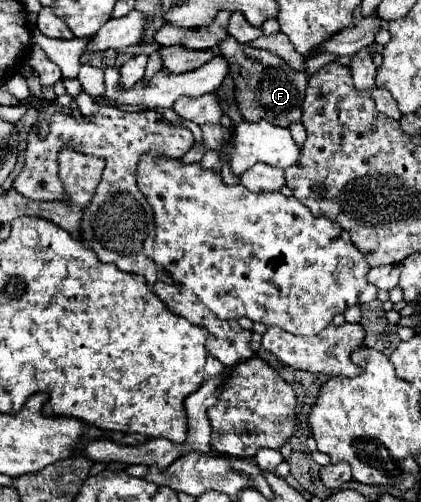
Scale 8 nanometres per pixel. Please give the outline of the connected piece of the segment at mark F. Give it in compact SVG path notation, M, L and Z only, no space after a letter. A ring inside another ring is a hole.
M227 35L217 47L219 53L227 57L231 73L241 73L241 75L233 75L237 87L235 97L247 121L267 119L273 125L281 125L281 127L289 127L289 123L299 121L305 87L309 81L309 77L303 71L291 69L279 55L271 55L269 51L237 43L237 39L233 39L231 35Z

